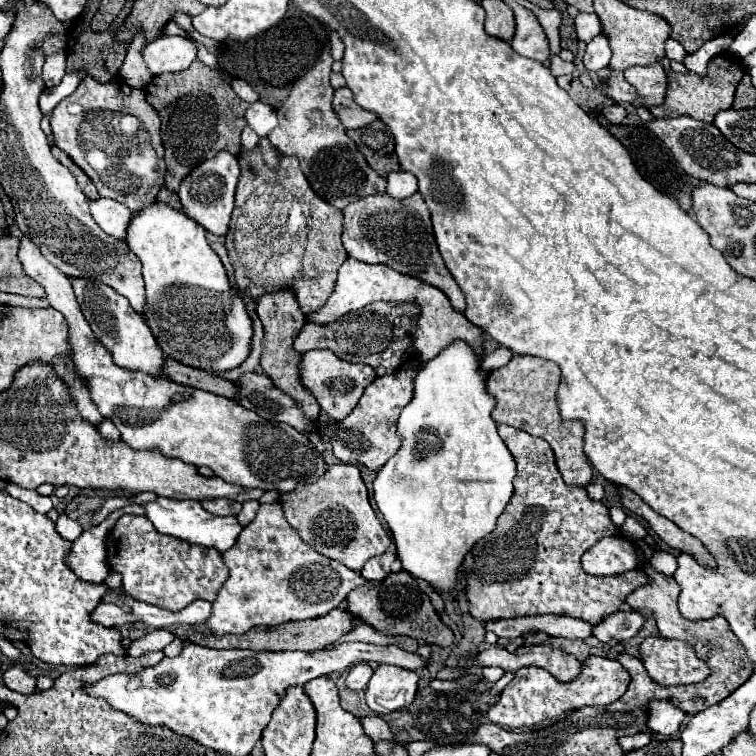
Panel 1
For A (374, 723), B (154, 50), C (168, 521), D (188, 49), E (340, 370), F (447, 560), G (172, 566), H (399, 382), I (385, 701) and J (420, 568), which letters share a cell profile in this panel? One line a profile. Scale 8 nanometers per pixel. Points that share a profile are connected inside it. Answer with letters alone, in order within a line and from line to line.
A
B D
C
E
F J
G
H
I

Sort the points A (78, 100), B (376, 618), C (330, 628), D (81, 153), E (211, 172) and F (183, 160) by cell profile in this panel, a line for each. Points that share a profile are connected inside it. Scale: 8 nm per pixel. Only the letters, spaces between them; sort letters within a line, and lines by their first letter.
A D
B
C
E
F

